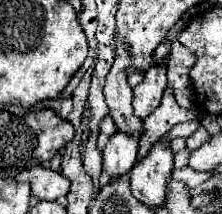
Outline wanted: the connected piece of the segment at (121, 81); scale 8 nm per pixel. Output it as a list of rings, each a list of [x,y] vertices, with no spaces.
[[[122,40],[116,42],[116,60],[106,76],[104,84],[104,98],[108,104],[108,114],[112,116],[118,132],[126,132],[128,136],[142,138],[144,136],[144,122],[138,120],[132,112],[132,88],[128,86],[126,74],[130,66],[130,56],[126,54],[126,46]]]

